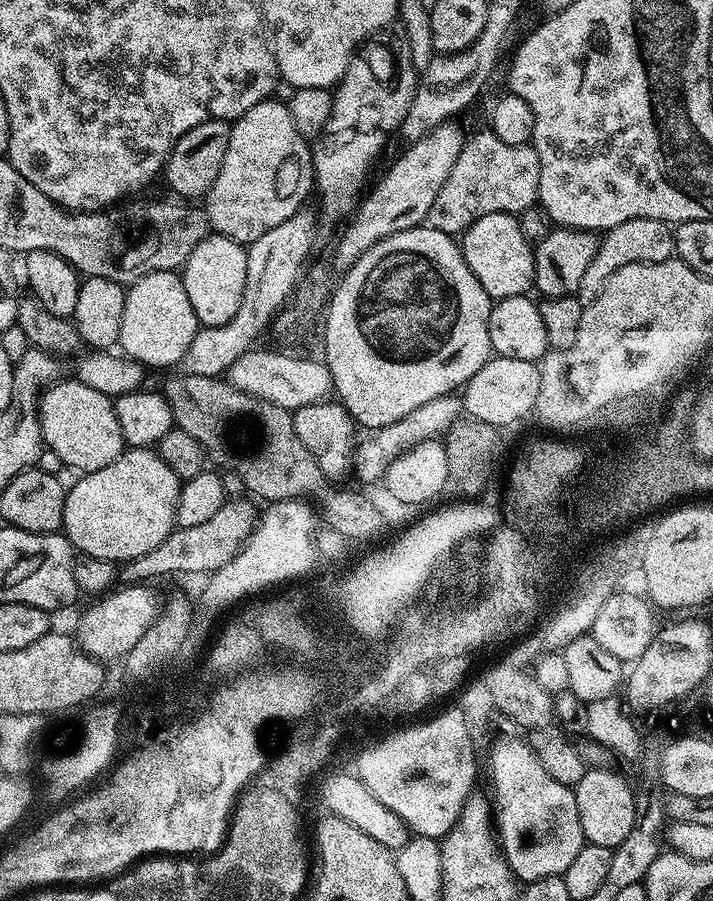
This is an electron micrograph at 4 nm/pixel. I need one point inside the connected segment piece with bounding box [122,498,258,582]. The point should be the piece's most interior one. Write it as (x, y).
(208, 547)

